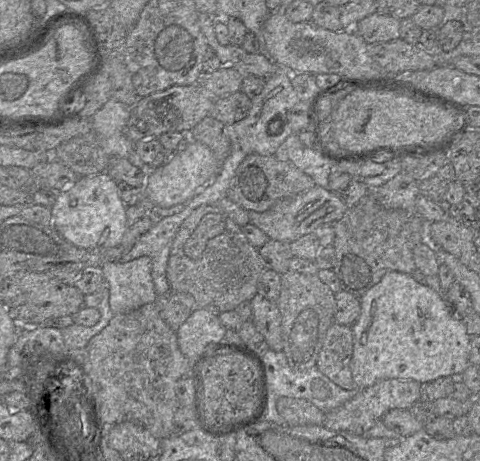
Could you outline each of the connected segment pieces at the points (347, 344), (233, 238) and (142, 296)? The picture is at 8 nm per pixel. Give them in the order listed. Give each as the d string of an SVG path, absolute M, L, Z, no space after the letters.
M334 322L325 335L316 367L344 390L356 390L358 388L350 370L352 354L353 334L351 326Z
M207 204L195 209L178 229L171 247L166 277L172 292L188 294L194 298L198 308L220 314L235 310L244 301L251 301L257 294L257 282L264 270L259 250L248 241L242 227L217 204Z
M141 256L128 262L110 262L100 268L108 289L113 314L154 303L157 294L151 275L151 259Z

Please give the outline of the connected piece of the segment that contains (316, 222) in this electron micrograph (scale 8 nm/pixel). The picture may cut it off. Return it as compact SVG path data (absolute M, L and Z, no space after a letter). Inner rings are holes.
M315 185L313 188L277 202L265 212L249 212L249 222L261 229L269 239L291 243L300 237L315 232L324 223L335 223L340 220L349 208L341 197Z

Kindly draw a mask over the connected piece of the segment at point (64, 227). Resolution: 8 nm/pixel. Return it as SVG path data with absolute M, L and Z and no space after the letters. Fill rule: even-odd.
M105 172L79 177L75 183L60 190L51 207L52 226L68 242L83 249L110 248L120 244L129 226L126 218L126 207L119 197L117 183Z

